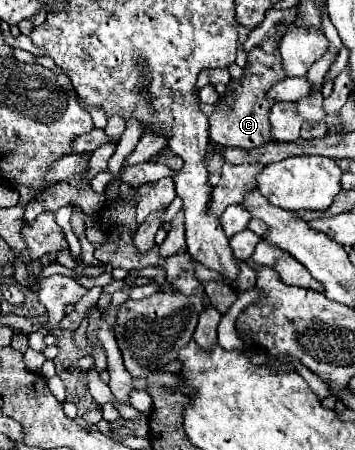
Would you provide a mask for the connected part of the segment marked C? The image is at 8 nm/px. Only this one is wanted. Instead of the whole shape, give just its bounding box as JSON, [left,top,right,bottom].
[209,47,285,149]

